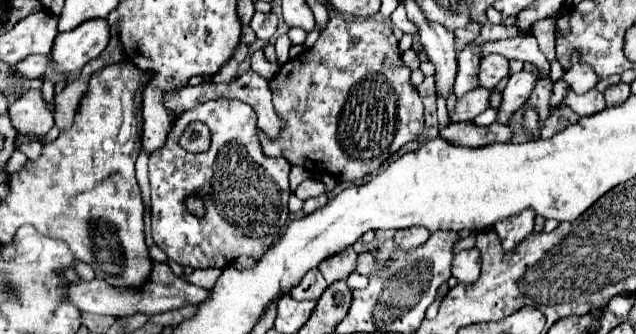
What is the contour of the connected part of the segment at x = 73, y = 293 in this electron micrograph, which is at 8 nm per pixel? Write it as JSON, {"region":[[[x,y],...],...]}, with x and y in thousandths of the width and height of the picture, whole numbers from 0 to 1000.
{"region":[[[242,790],[242,808],[236,820],[236,844],[226,856],[226,874],[182,874],[182,862],[170,862],[170,850],[164,850],[160,838],[145,838],[145,844],[107,844],[101,862],[107,904],[116,910],[126,934],[145,934],[145,940],[164,940],[164,946],[208,946],[214,934],[242,946],[242,940],[255,940],[264,928],[277,928],[296,910],[314,910],[321,898],[330,892],[330,868],[327,862],[314,862],[305,856],[299,844],[292,844],[286,826],[277,826],[264,790]]]}

